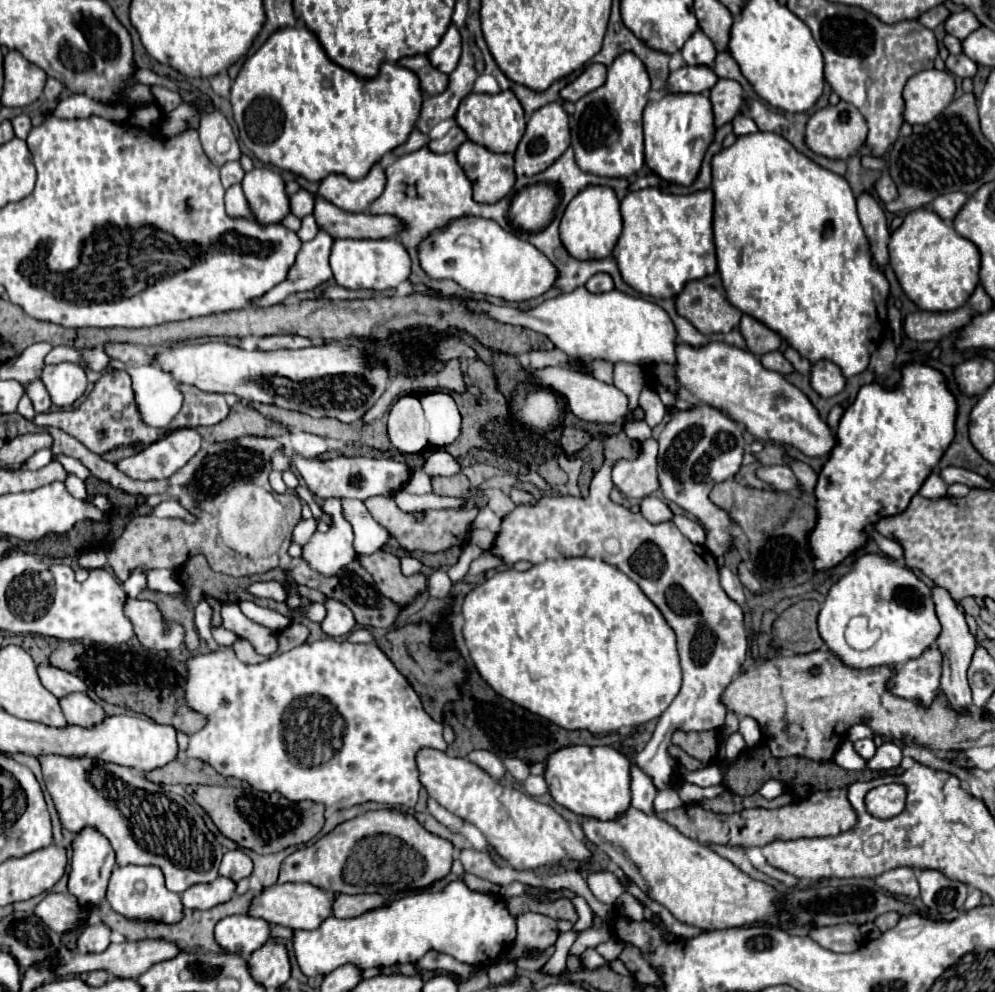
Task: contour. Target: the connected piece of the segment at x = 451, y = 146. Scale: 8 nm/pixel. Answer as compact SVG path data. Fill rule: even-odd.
M454 124L454 126L448 130L448 134L446 134L444 138L440 138L440 140L430 140L428 148L430 148L432 152L444 154L444 152L452 152L452 150L456 150L464 140L468 140L466 132L464 132L460 126Z

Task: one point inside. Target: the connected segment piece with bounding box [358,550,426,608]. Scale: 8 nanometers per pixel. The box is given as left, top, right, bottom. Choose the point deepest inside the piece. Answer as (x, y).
(385, 568)

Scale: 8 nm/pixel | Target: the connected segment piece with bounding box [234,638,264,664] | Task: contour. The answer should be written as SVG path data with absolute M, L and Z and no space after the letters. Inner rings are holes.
M236 640L234 642L234 650L236 650L236 656L242 660L242 662L246 662L246 664L256 664L256 662L262 662L264 658L260 656L260 654L256 654L254 652L254 648L246 642L246 640Z

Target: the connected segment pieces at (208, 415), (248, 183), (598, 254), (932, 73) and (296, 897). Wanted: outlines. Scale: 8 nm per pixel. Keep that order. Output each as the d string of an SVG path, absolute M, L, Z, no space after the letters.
M188 384L180 386L180 390L184 392L184 406L180 414L174 418L174 430L212 426L226 418L230 406L226 404L222 394L204 392Z
M254 168L246 172L242 188L260 224L280 224L290 214L290 196L278 170Z
M586 186L566 206L560 222L560 238L564 248L578 260L606 258L612 254L622 232L620 200L610 186Z
M932 68L914 74L902 92L904 122L928 124L950 104L954 90L954 76L950 72Z
M294 882L294 884L274 884L264 888L254 900L250 902L250 912L248 916L262 918L268 924L282 924L292 930L314 930L320 926L324 918L332 914L332 892L324 892L312 884L306 882Z

